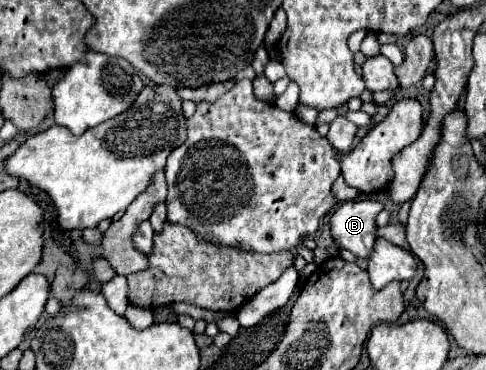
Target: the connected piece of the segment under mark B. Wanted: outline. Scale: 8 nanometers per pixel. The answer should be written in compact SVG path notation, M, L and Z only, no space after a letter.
M356 199L342 203L330 219L334 241L358 257L368 257L378 237L376 217L382 209L384 205L374 199Z

